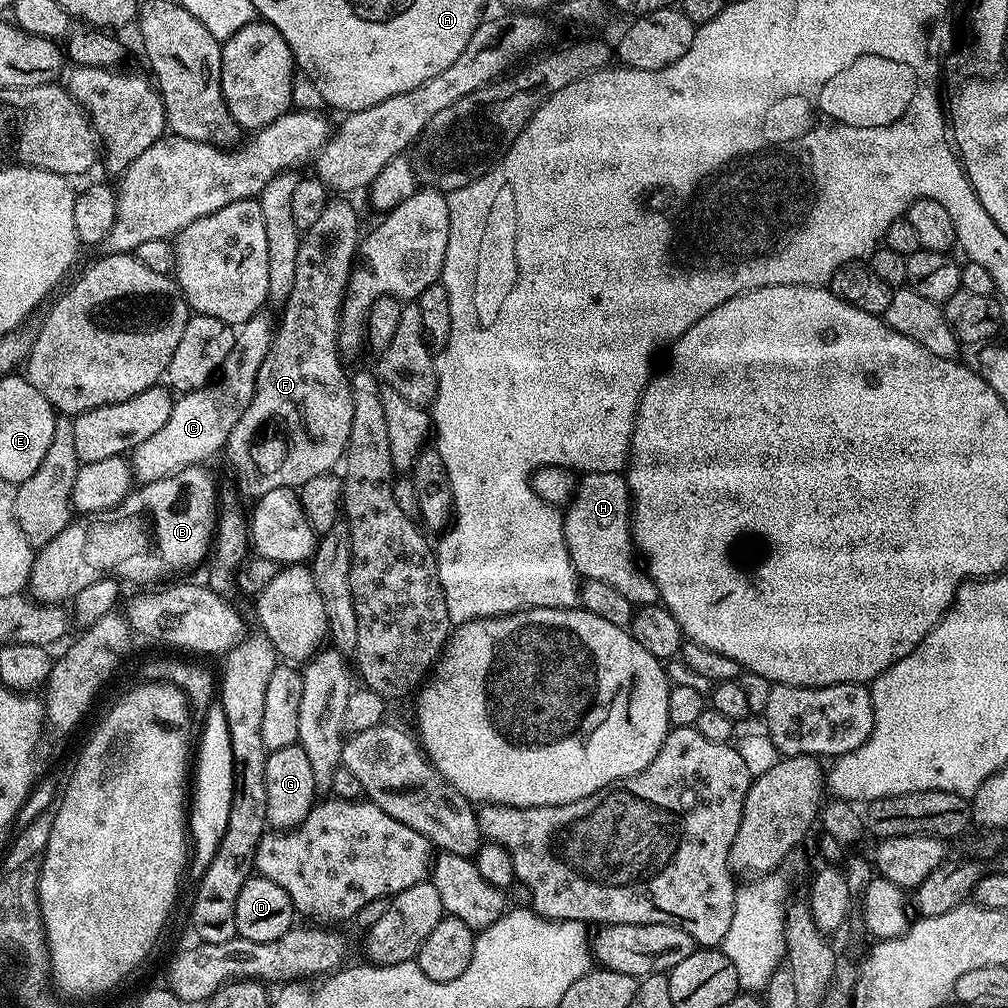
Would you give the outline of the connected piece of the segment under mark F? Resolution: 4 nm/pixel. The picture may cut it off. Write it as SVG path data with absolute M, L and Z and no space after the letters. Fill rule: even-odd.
M333 199L314 221L314 226L303 229L298 266L294 266L294 290L290 290L283 301L284 313L278 316L270 354L266 354L262 370L258 370L254 398L250 398L250 406L246 406L242 418L238 418L234 430L230 430L230 438L224 446L223 455L228 456L237 486L251 498L259 498L279 488L298 490L310 482L310 478L329 475L335 469L332 467L335 464L337 467L345 457L350 426L353 425L354 403L350 372L340 361L340 318L362 231L355 210L344 200L347 199Z

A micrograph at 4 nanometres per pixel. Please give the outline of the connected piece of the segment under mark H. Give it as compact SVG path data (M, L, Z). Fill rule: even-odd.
M589 472L581 475L577 485L577 496L568 505L563 517L568 553L577 573L584 580L607 582L625 598L630 598L633 606L655 605L659 601L660 595L654 582L648 577L647 571L639 563L636 565L632 561L632 552L634 556L632 491L628 488L627 475L620 472Z

